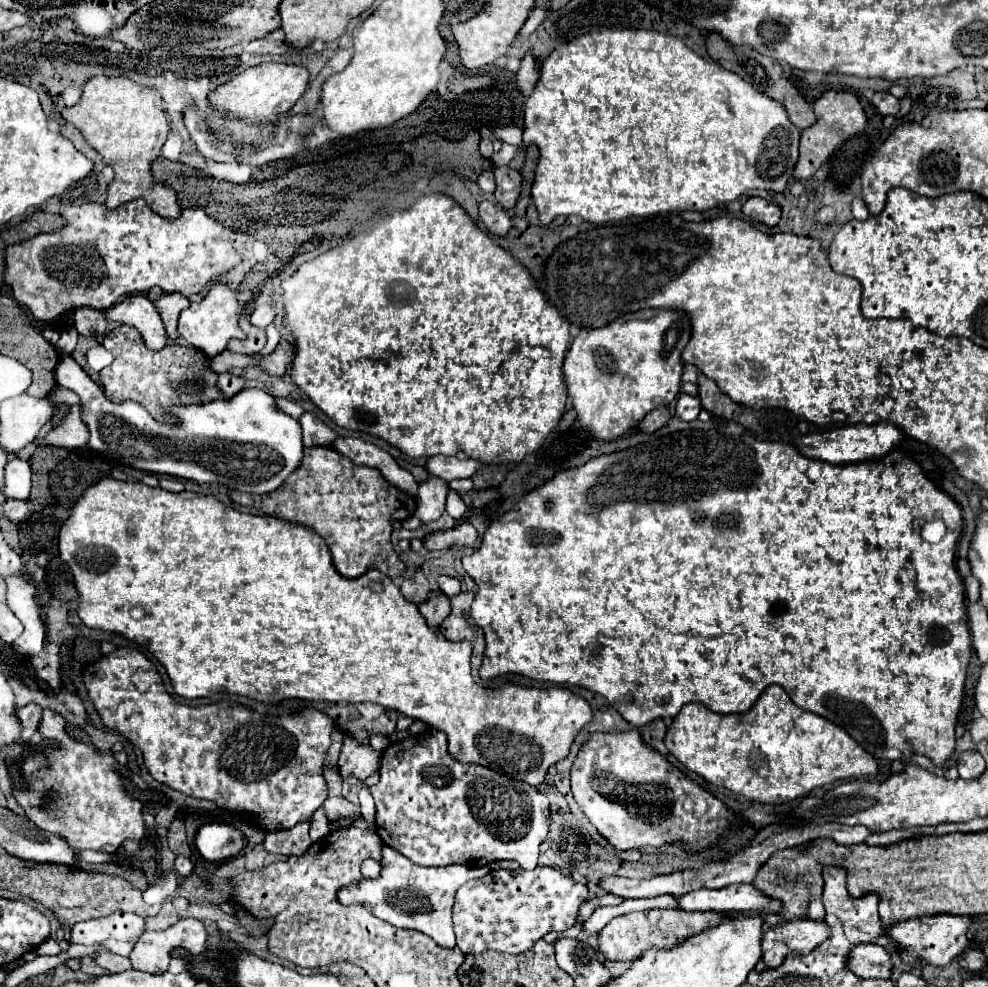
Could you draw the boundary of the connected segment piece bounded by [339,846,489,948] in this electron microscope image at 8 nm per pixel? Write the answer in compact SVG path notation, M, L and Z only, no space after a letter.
M383 846L383 862L381 862L381 876L377 880L363 878L355 886L347 886L339 892L339 902L343 904L361 904L373 916L405 930L417 930L421 934L431 936L439 946L453 948L455 934L453 934L453 902L455 892L461 884L471 878L481 878L489 872L489 868L469 868L461 864L445 866L445 868L427 868L417 866L397 850Z

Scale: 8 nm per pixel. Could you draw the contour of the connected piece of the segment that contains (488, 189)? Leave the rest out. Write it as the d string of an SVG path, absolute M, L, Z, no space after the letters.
M489 170L489 172L483 172L483 174L479 176L479 186L481 186L481 190L483 190L485 194L493 194L493 190L495 190L495 176L493 176L491 170Z

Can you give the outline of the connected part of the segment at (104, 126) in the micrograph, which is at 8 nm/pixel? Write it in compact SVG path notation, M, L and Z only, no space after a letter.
M93 76L85 82L81 102L71 108L63 108L61 116L71 122L83 138L103 156L105 164L115 170L115 178L109 184L107 208L117 208L135 198L143 198L153 212L167 220L175 220L181 214L175 190L157 184L151 176L151 162L161 156L161 146L167 140L169 124L161 106L161 94L153 88L145 88L129 78Z

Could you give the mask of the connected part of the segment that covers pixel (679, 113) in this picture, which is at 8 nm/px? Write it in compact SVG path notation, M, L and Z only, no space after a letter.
M597 30L575 38L567 44L557 46L541 66L541 78L533 88L531 96L525 102L525 128L523 128L523 144L537 144L539 160L533 174L531 198L537 206L541 224L549 224L557 214L569 216L579 214L583 220L593 224L607 224L615 220L623 220L627 216L653 216L661 212L677 212L677 210L709 210L717 204L727 204L737 200L745 192L767 190L767 192L783 192L787 182L793 176L793 168L797 164L797 148L799 148L801 132L789 122L785 108L749 86L737 74L717 66L711 60L703 60L691 48L683 44L677 36L661 34L655 30Z

